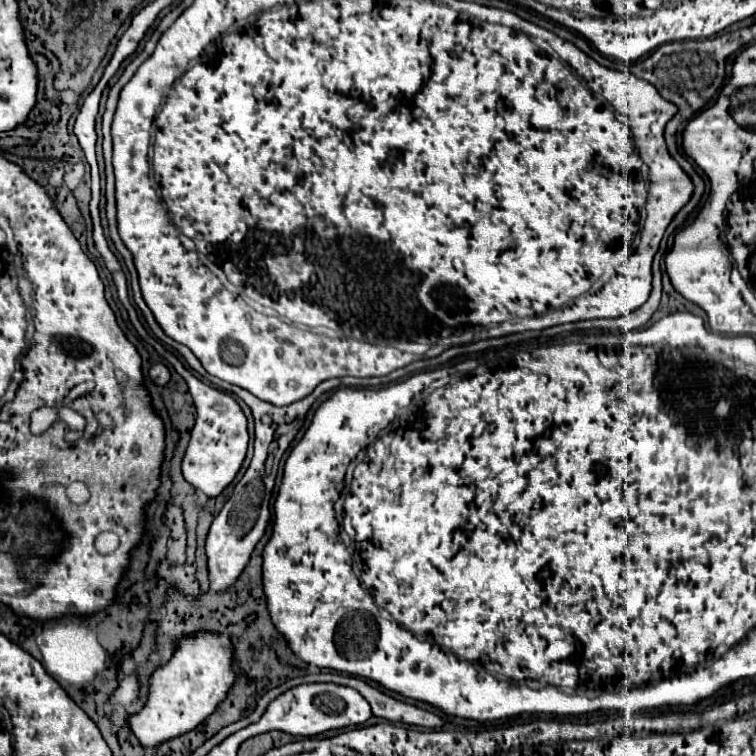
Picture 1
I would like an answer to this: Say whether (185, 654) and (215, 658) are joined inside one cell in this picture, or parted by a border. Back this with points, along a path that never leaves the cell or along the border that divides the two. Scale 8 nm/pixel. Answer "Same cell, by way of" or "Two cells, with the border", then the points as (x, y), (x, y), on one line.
Same cell, by way of (200, 652)

